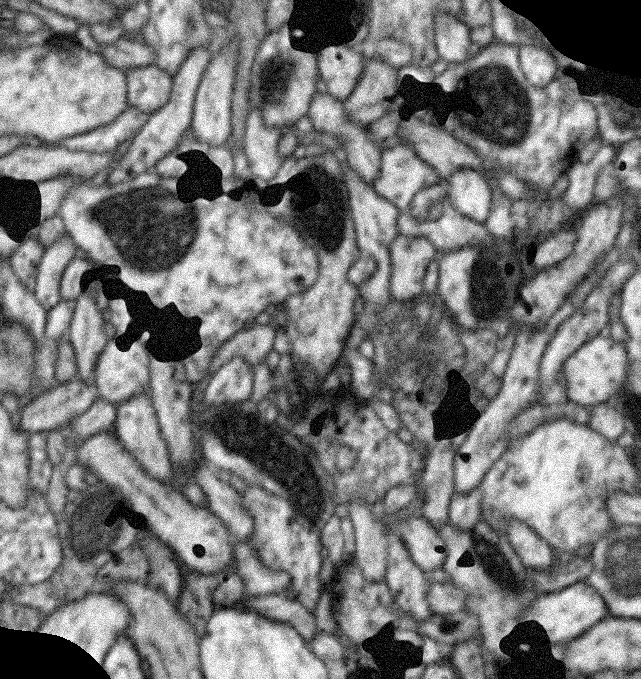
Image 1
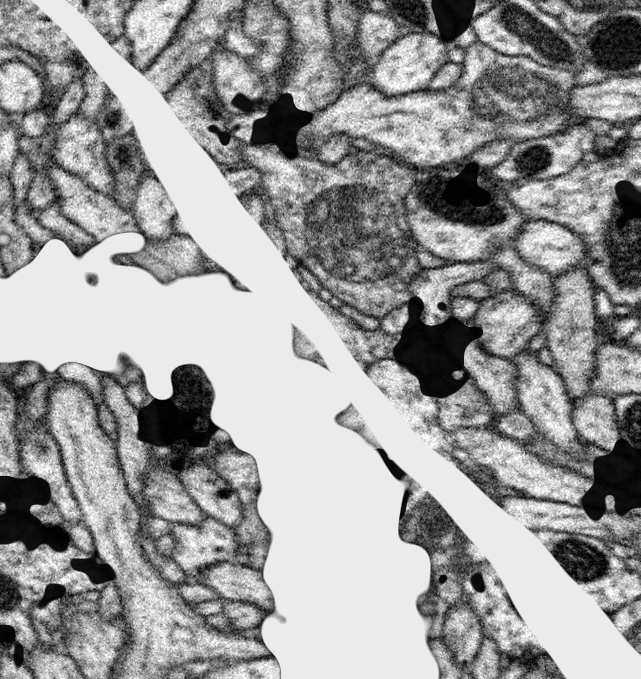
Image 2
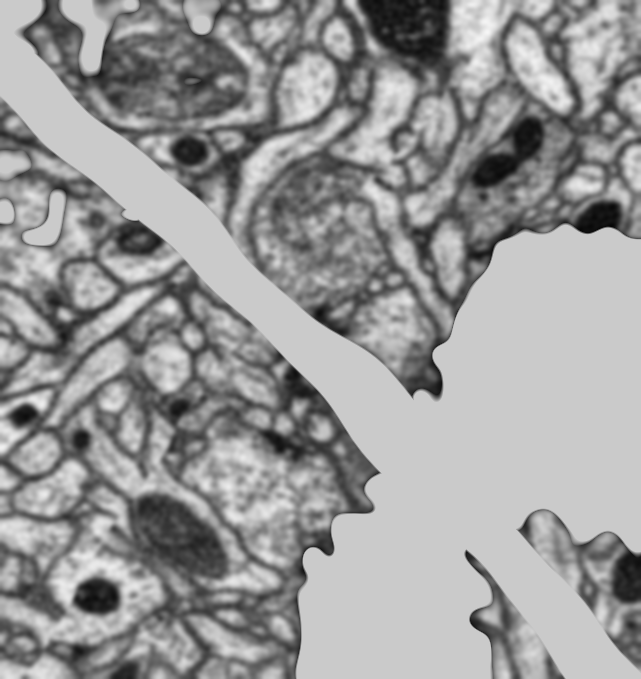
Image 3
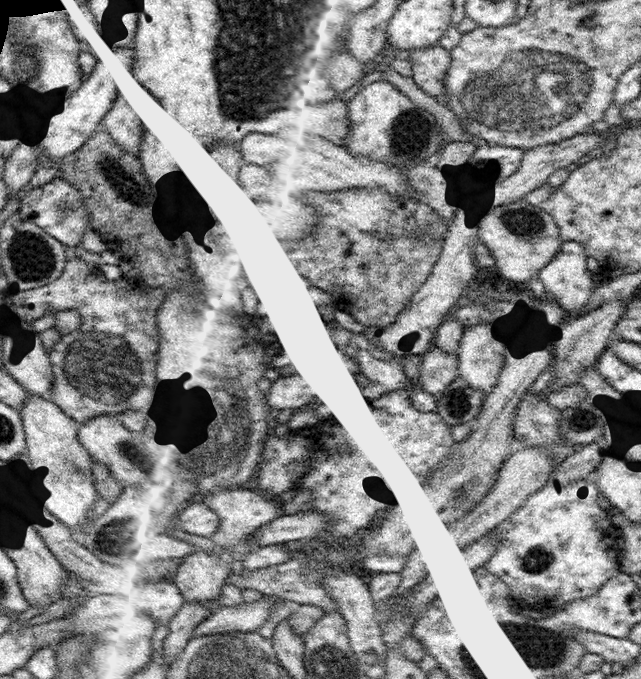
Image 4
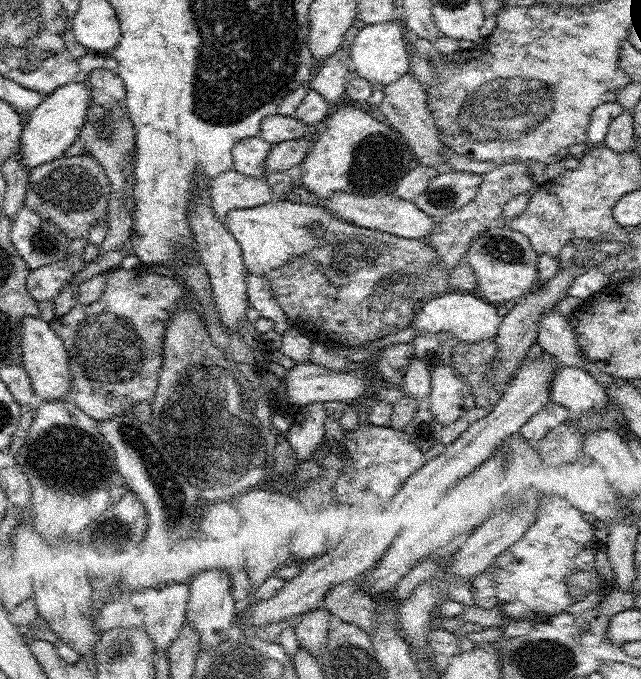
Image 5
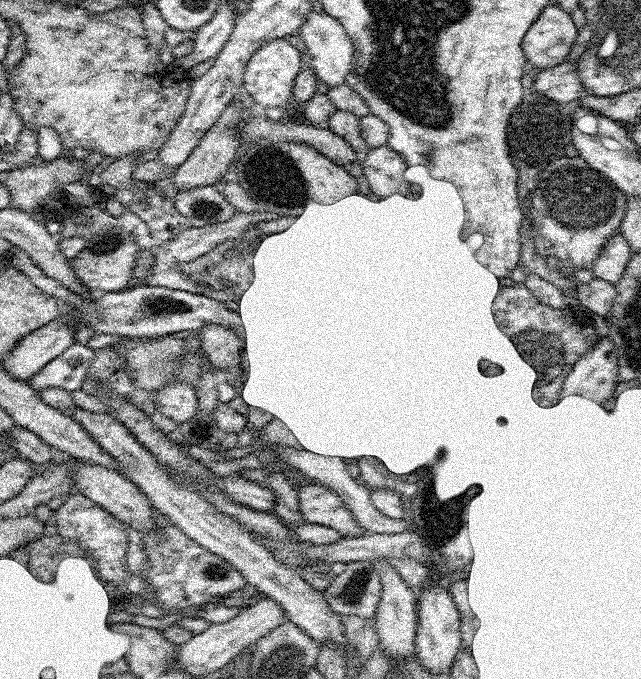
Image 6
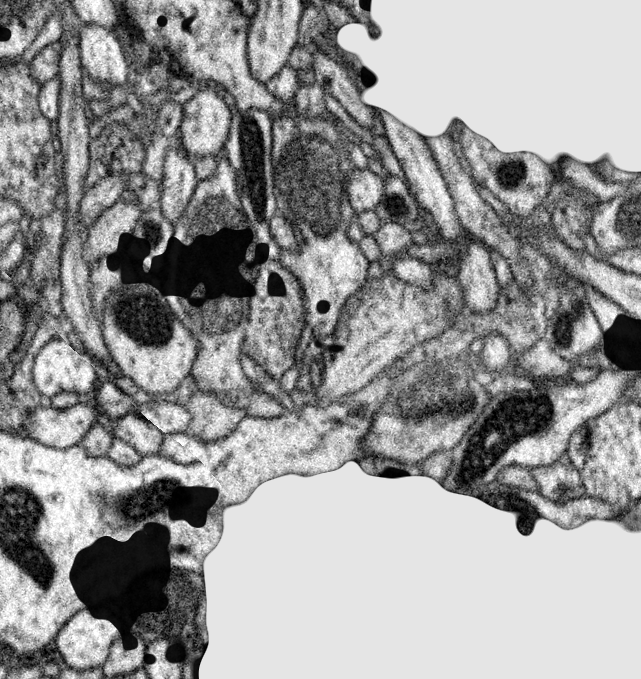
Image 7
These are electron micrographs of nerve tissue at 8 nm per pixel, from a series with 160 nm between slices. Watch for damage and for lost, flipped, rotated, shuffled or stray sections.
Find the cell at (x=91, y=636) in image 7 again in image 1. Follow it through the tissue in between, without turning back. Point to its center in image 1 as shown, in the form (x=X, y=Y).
(x=622, y=643)

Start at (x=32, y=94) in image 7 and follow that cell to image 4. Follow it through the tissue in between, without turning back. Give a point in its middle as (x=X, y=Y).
(x=550, y=78)

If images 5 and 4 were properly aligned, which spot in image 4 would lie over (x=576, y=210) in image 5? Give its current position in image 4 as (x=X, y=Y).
(x=601, y=190)

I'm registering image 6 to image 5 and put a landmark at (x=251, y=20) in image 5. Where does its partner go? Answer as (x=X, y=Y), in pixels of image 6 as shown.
(x=391, y=27)

